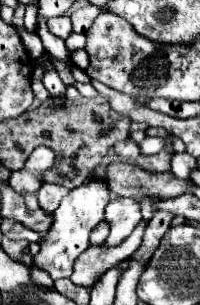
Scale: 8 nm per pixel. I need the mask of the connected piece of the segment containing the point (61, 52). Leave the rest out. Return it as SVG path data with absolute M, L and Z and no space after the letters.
M40 20L40 22L38 22L38 34L40 34L42 44L44 44L44 48L46 48L46 52L48 52L50 56L54 56L56 60L64 62L68 68L74 66L74 62L72 62L72 58L70 58L70 52L68 52L68 48L66 48L66 44L64 44L60 38L56 38L56 36L52 36L52 34L48 32L46 20Z

